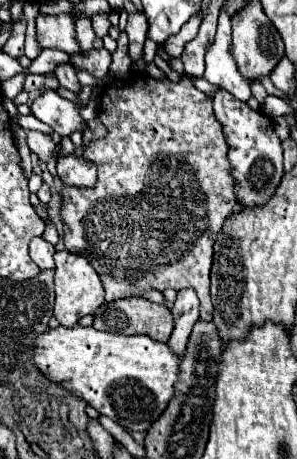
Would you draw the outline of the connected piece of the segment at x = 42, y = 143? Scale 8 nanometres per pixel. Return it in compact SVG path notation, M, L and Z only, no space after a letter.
M29 130L29 132L27 132L27 142L29 142L31 152L35 152L43 164L47 164L47 162L53 158L55 144L51 142L51 138L49 138L47 134L31 132L31 130Z

